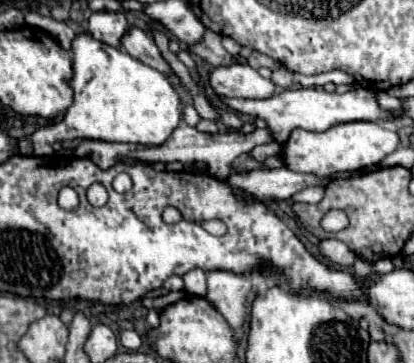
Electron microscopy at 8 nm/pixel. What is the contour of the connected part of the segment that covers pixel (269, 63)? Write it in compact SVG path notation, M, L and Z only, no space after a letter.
M253 51L253 53L247 57L247 63L249 63L253 69L259 69L259 67L269 67L271 71L277 71L277 69L281 67L275 59L271 59L271 57L267 57L267 55L259 53L259 51Z

